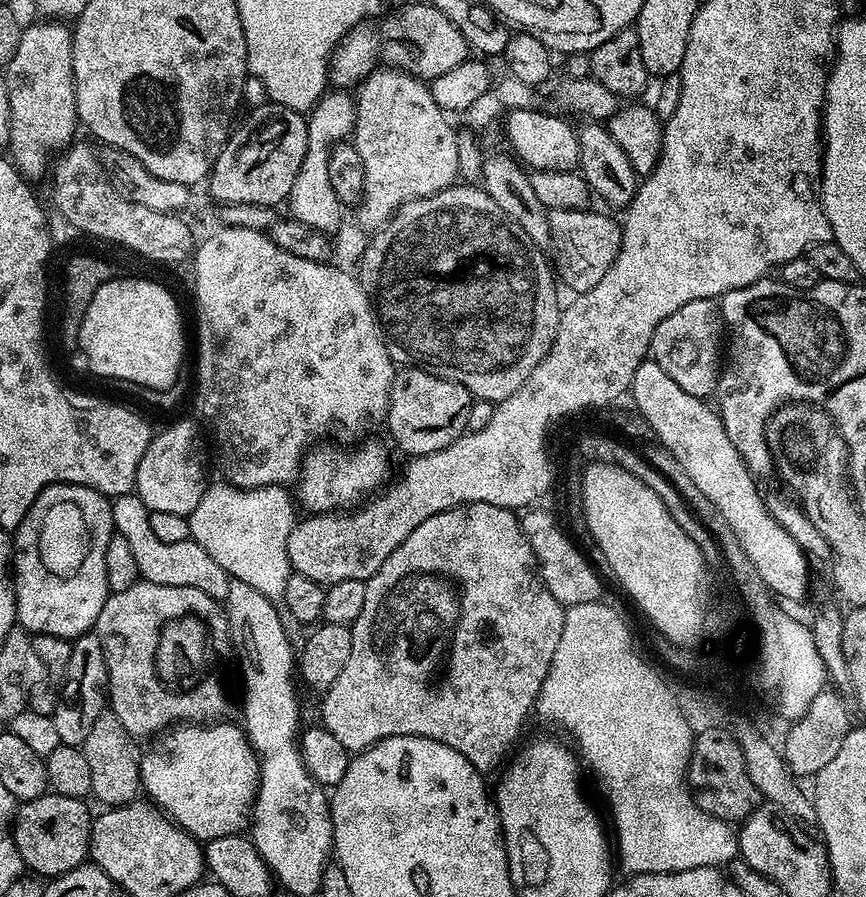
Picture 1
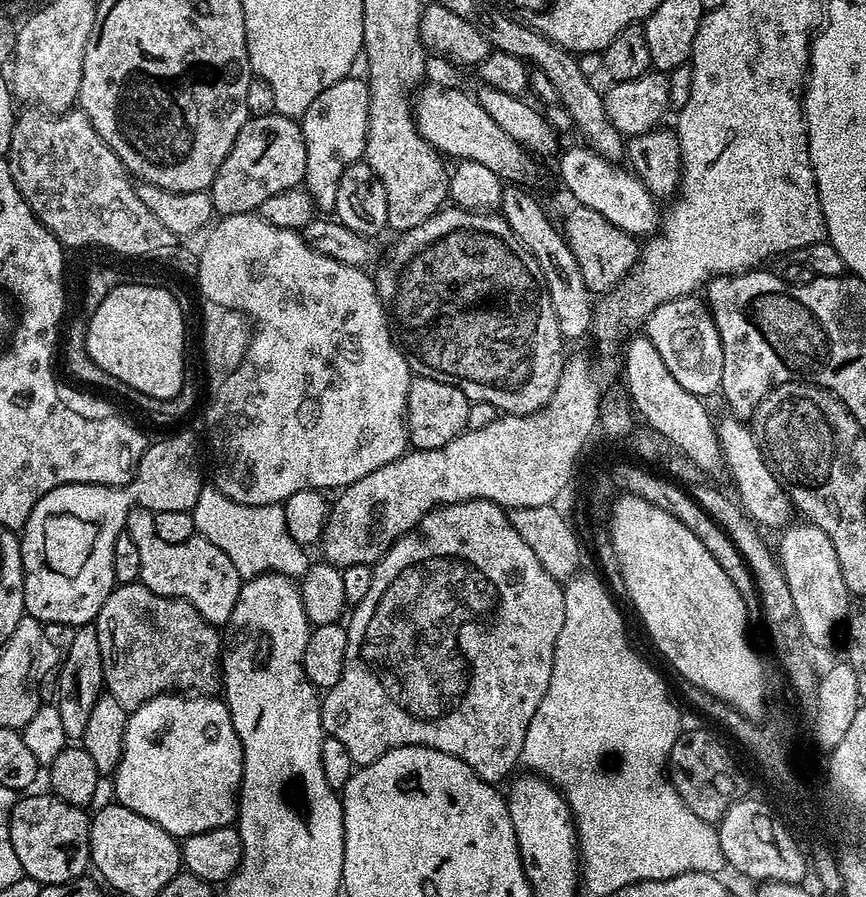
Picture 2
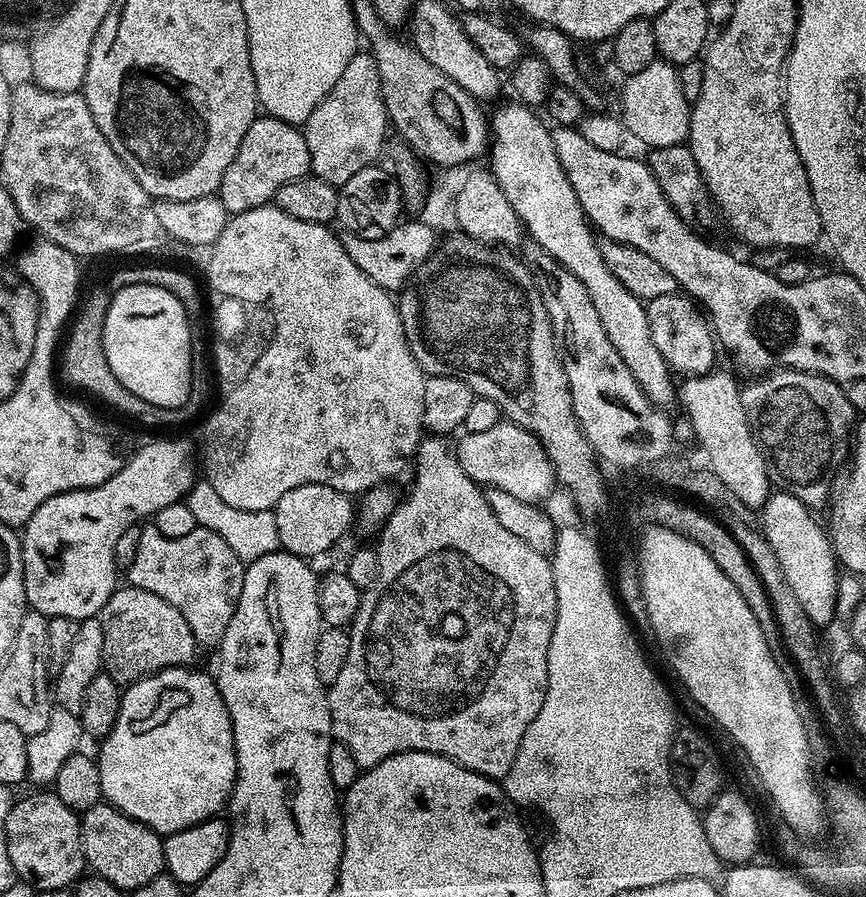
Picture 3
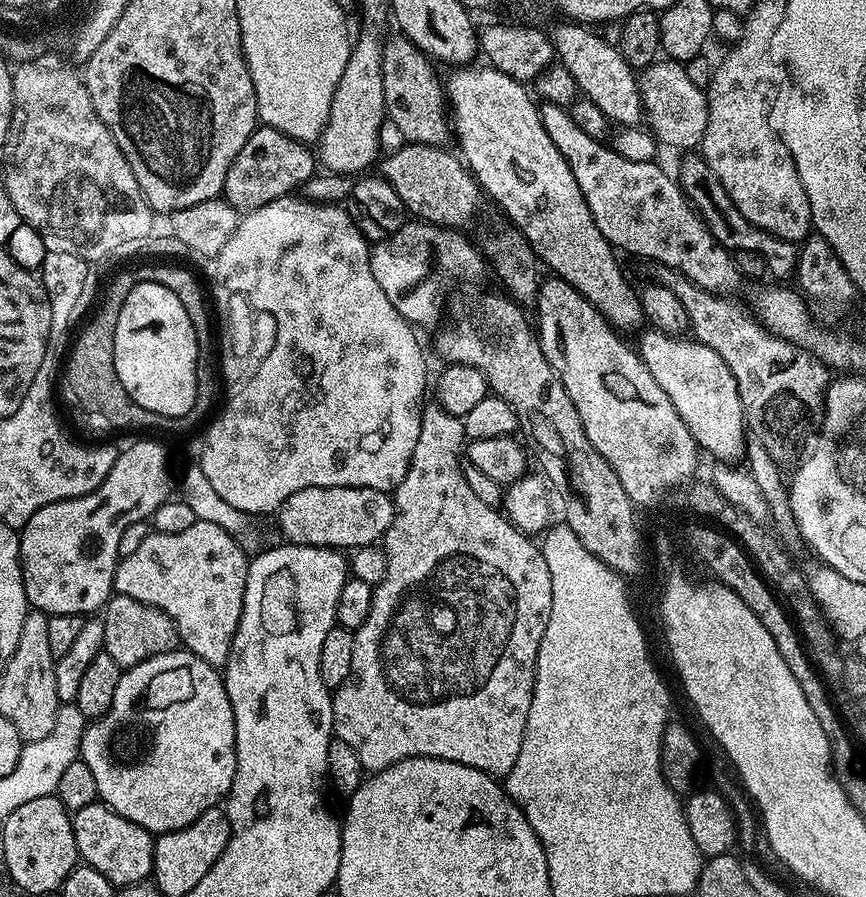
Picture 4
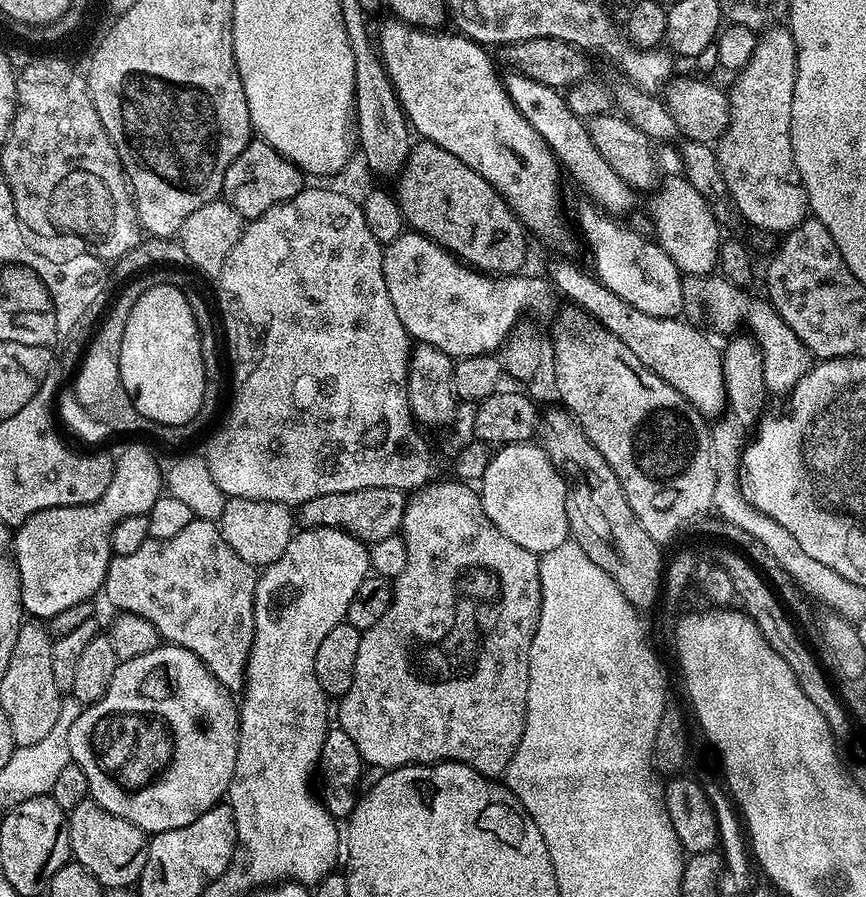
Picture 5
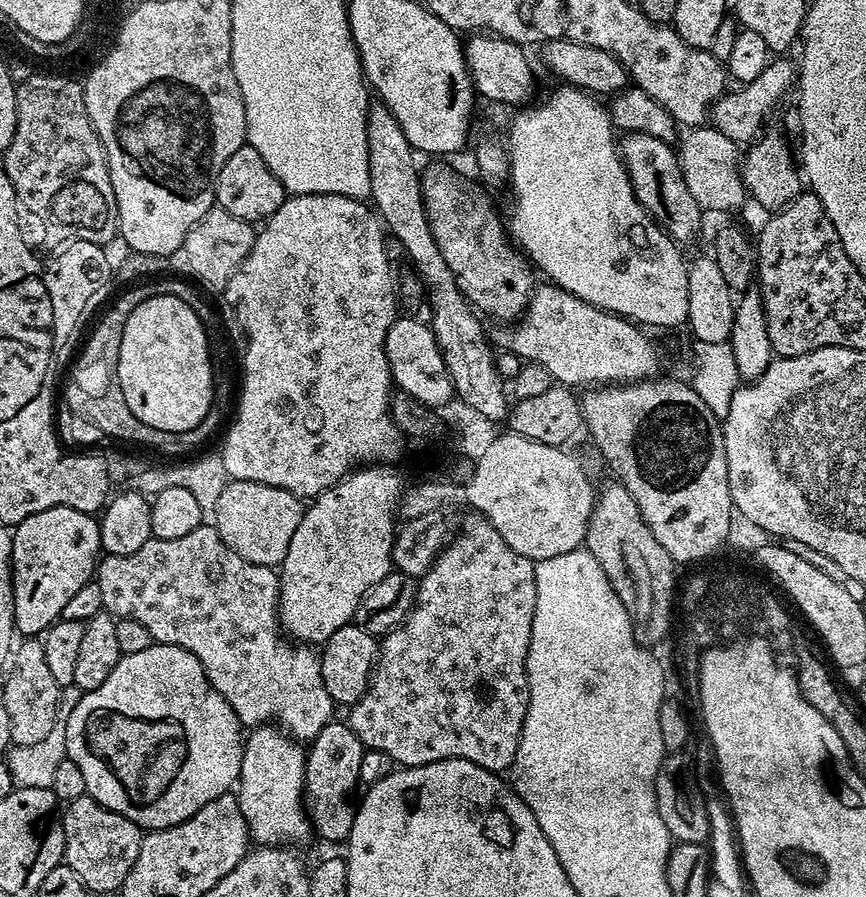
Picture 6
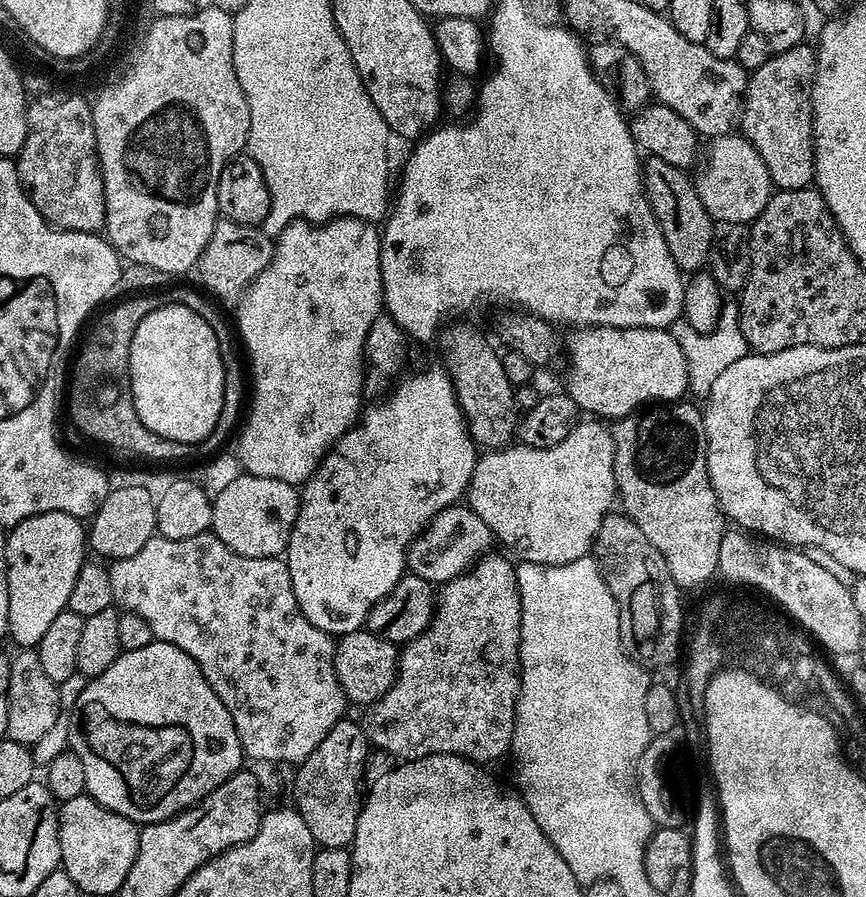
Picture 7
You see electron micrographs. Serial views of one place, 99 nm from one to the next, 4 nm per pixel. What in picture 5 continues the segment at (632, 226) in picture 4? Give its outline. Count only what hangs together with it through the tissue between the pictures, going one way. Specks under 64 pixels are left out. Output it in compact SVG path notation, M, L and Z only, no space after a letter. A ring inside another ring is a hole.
M512 70L509 73L509 76L503 77L503 81L505 90L510 94L510 102L514 102L526 122L530 122L530 126L534 126L534 130L542 134L544 141L552 147L556 159L567 171L568 168L572 171L573 176L593 196L589 197L605 213L624 214L620 212L631 206L634 190L626 182L622 182L622 178L618 178L618 174L614 174L610 166L606 166L606 158L598 154L594 142L588 137L587 123L576 116L574 110L570 110L565 93L558 88L542 86L542 82L534 82L534 78L528 78L521 72ZM683 175L667 177L655 189L652 198L652 224L656 227L654 239L660 248L666 250L666 254L670 254L681 273L690 276L715 273L720 249L720 240L718 235L716 236L718 221L706 198Z

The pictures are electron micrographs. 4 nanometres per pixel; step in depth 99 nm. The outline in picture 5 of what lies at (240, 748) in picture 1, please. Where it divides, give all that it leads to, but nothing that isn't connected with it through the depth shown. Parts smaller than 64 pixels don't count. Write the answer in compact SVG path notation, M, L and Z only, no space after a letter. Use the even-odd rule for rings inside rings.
M167 642L150 650L150 654L121 660L104 697L96 704L81 707L74 726L70 726L72 763L82 766L91 799L110 814L134 822L134 826L149 834L190 826L206 810L221 803L234 778L239 745L240 714L233 693L210 674L193 652ZM168 720L174 722L178 734L178 752L170 770Z

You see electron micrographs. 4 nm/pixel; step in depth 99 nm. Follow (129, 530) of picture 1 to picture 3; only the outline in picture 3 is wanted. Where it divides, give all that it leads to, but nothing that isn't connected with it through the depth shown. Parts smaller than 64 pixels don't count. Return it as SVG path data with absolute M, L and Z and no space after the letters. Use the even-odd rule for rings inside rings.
M148 522L140 528L138 554L134 554L134 562L126 570L126 576L131 587L150 590L150 594L158 594L158 598L170 602L170 606L174 606L174 610L178 610L182 618L186 618L197 645L204 647L205 644L206 647L215 649L222 642L222 634L226 634L226 626L238 606L245 567L245 561L240 560L238 554L234 554L234 550L230 550L230 546L226 546L226 542L218 538L218 534L214 534L214 530L197 526L183 538L166 538L158 534L155 523Z

